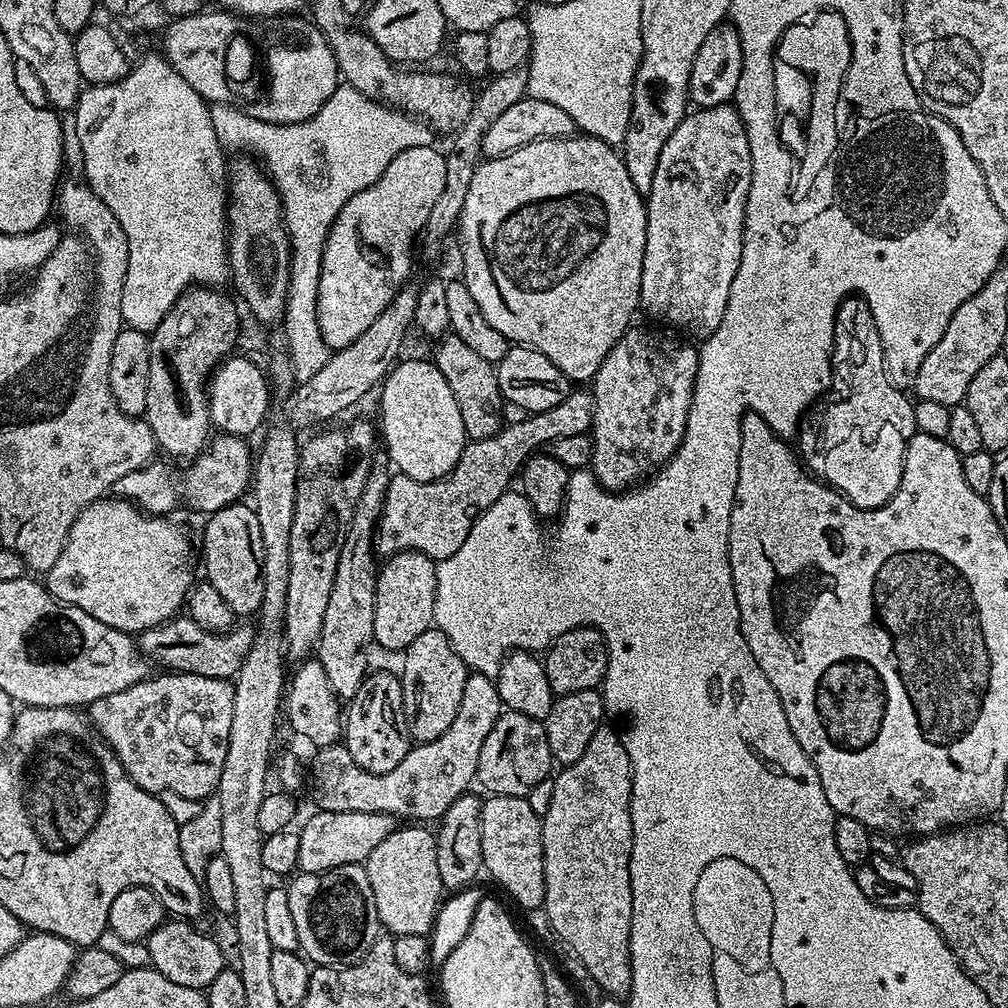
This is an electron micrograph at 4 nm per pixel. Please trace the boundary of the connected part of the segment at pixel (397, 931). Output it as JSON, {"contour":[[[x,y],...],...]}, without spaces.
{"contour":[[[397,827],[396,831],[382,838],[378,846],[374,846],[366,861],[370,890],[374,890],[374,906],[378,906],[378,918],[393,937],[406,934],[428,936],[435,926],[436,913],[446,892],[438,874],[435,835],[424,828],[427,827]]]}

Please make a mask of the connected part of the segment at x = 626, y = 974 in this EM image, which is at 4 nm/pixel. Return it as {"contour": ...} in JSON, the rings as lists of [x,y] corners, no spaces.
{"contour":[[[605,722],[598,730],[594,730],[594,738],[586,745],[582,758],[573,764],[565,764],[555,773],[554,794],[550,797],[550,810],[541,819],[542,854],[544,855],[544,910],[549,916],[549,926],[554,936],[565,944],[567,951],[576,956],[590,972],[604,994],[612,998],[627,997],[632,988],[632,963],[630,962],[630,926],[632,925],[632,883],[630,882],[630,854],[632,853],[632,767],[630,754],[626,754],[626,746],[622,746],[619,731],[611,723]]]}

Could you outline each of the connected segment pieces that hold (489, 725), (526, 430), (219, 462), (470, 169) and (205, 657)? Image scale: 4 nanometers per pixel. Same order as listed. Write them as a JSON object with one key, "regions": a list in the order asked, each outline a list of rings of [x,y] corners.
{"regions":[[[[470,674],[463,687],[462,702],[459,703],[454,722],[446,732],[434,741],[417,743],[409,747],[406,758],[394,766],[386,774],[370,774],[362,770],[354,758],[350,758],[350,750],[343,743],[328,744],[324,748],[316,748],[316,757],[312,760],[312,800],[321,812],[337,812],[338,814],[390,814],[404,822],[439,821],[454,806],[457,798],[473,787],[478,770],[478,754],[482,754],[482,742],[486,742],[486,734],[494,730],[494,722],[498,722],[502,705],[496,689],[495,679],[491,676]]],[[[573,390],[566,398],[562,398],[562,402],[558,402],[558,406],[550,406],[550,410],[533,412],[523,418],[525,420],[516,420],[513,424],[505,423],[500,431],[490,438],[468,440],[462,450],[462,458],[458,458],[454,470],[434,482],[418,482],[409,476],[393,475],[388,481],[380,522],[376,525],[375,551],[384,558],[395,552],[421,552],[437,562],[450,558],[454,550],[458,550],[458,546],[466,542],[466,534],[470,534],[470,526],[474,526],[476,519],[491,504],[498,502],[502,493],[509,491],[511,484],[508,483],[523,469],[529,456],[539,453],[554,438],[585,434],[591,429],[592,393],[588,390]]],[[[213,435],[208,440],[207,447],[187,465],[188,473],[181,484],[168,484],[172,476],[168,473],[167,466],[149,462],[144,468],[118,478],[118,482],[114,482],[111,495],[130,501],[149,516],[167,517],[172,514],[168,512],[175,510],[179,500],[185,500],[196,512],[217,512],[237,503],[243,497],[240,495],[243,492],[245,495],[249,491],[254,471],[254,452],[248,449],[248,443],[249,441],[242,436]]],[[[515,68],[509,72],[498,72],[491,77],[492,81],[485,86],[481,92],[472,101],[472,113],[468,116],[468,121],[464,123],[464,127],[459,129],[451,137],[452,149],[447,149],[444,161],[446,162],[446,190],[442,190],[442,194],[438,194],[438,202],[434,202],[434,210],[430,210],[430,218],[426,218],[426,226],[422,233],[422,244],[424,240],[424,256],[428,260],[436,260],[440,256],[440,251],[444,248],[444,239],[448,235],[457,231],[460,222],[460,211],[462,206],[466,206],[466,193],[470,190],[470,178],[474,178],[474,170],[482,163],[482,149],[484,147],[484,138],[486,130],[490,130],[490,126],[494,126],[494,122],[498,118],[498,114],[506,114],[506,110],[510,110],[510,106],[514,106],[514,102],[518,102],[526,95],[528,90],[528,74],[524,68]]],[[[190,618],[180,619],[167,620],[165,624],[159,624],[139,633],[138,647],[144,659],[153,665],[161,664],[164,667],[161,669],[168,672],[202,674],[202,678],[231,681],[240,671],[246,656],[250,654],[254,635],[253,625],[244,622],[233,627],[230,632],[211,632],[210,630],[202,630],[202,626],[198,626]]]]}

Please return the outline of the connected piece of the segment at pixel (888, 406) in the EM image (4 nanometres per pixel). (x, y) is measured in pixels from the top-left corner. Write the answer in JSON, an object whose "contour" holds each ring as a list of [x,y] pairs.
{"contour":[[[852,295],[839,304],[832,331],[832,384],[817,401],[816,412],[822,420],[853,420],[865,413],[880,412],[896,424],[905,440],[916,434],[914,402],[903,389],[896,388],[888,376],[881,332],[874,322],[869,304],[859,295]]]}

